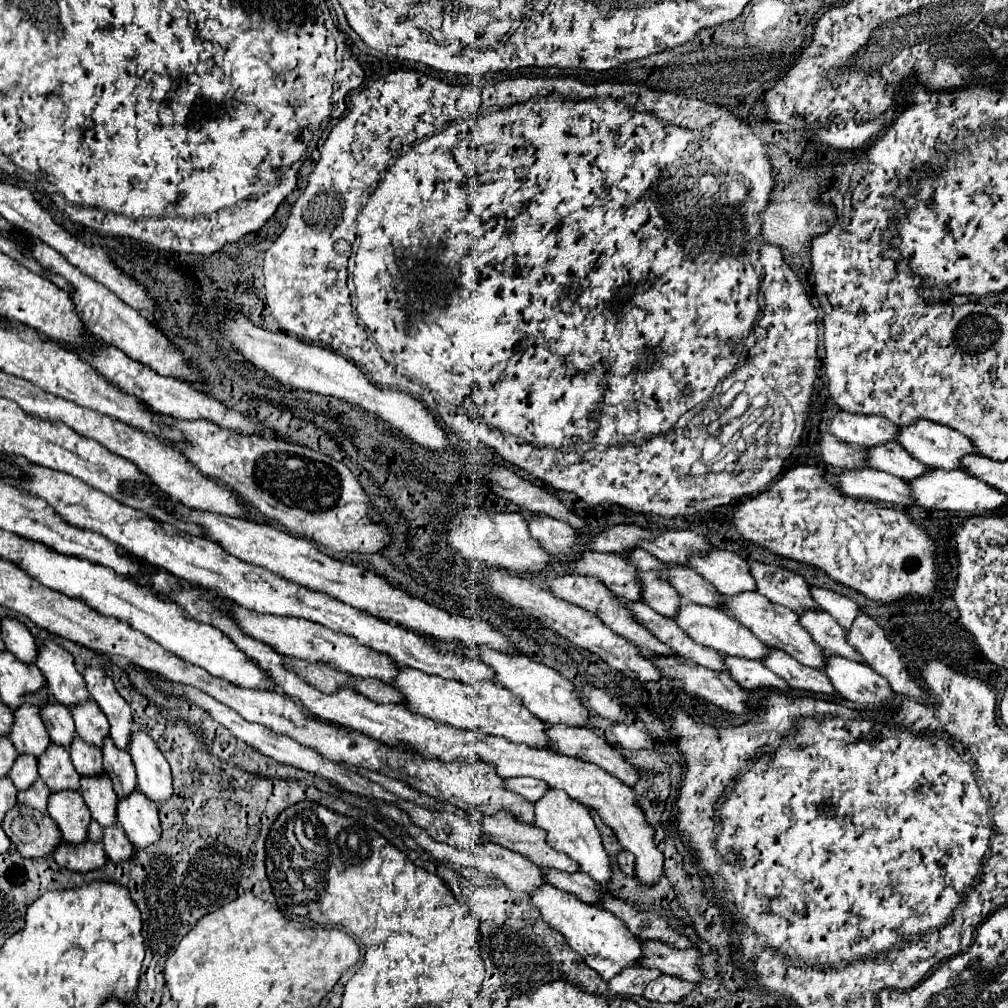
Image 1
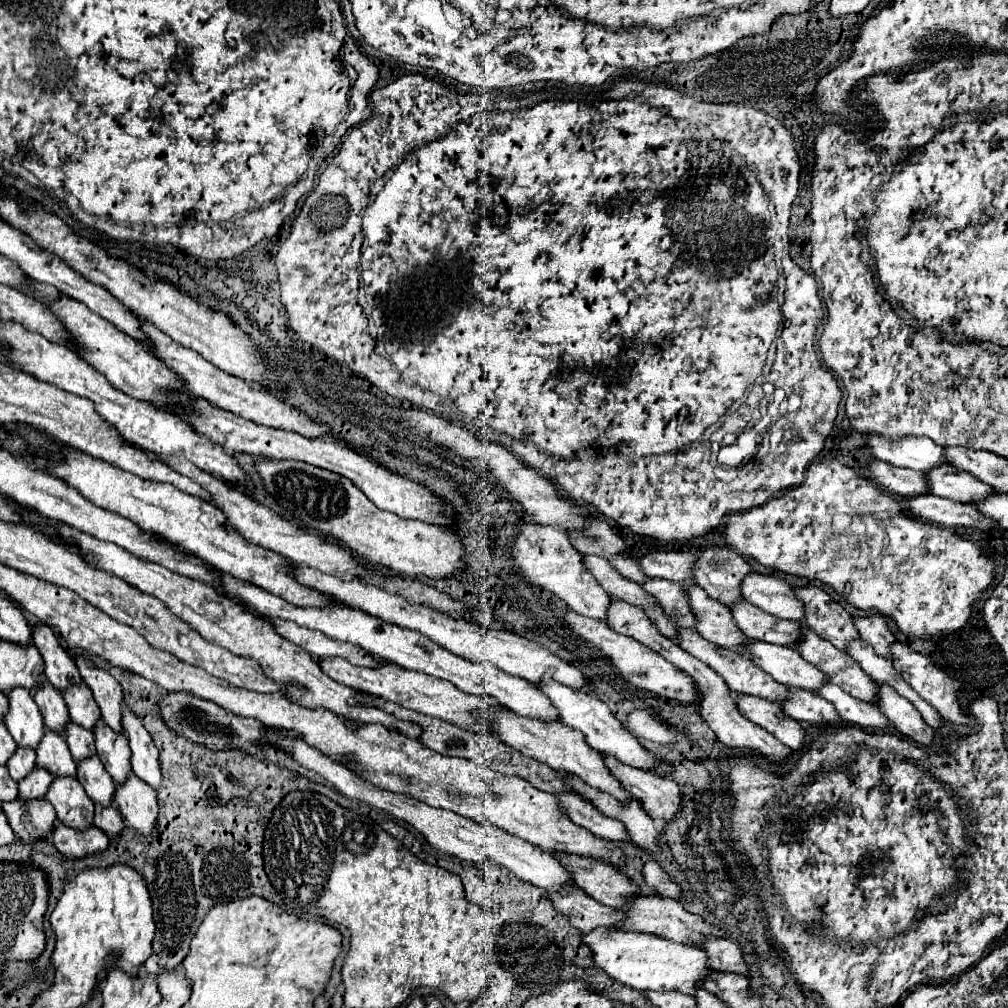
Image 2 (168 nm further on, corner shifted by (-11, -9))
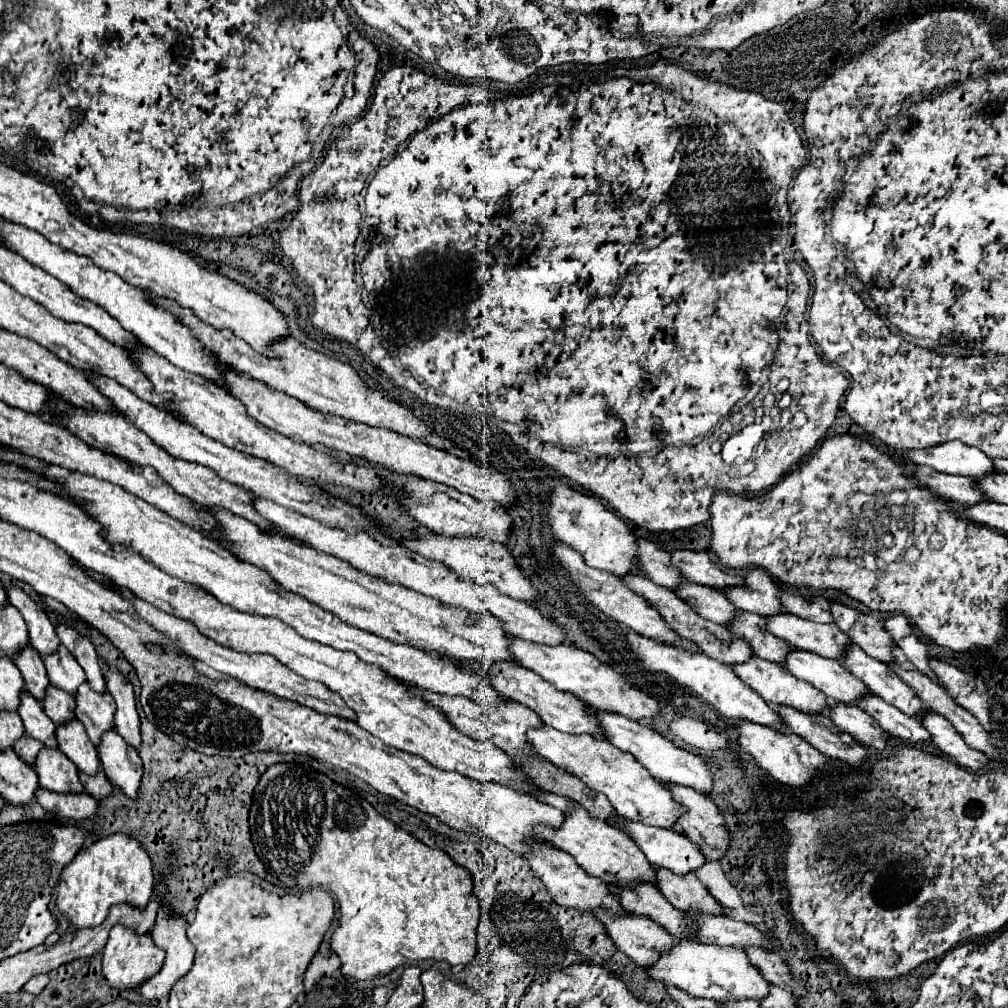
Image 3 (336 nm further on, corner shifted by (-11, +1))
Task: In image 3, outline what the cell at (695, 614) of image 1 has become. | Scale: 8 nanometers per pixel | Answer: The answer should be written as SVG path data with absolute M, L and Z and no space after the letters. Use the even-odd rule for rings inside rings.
M793 650L787 656L785 668L799 680L813 684L831 702L857 704L865 696L873 694L859 678L855 678L847 668L843 668L843 664L813 652Z

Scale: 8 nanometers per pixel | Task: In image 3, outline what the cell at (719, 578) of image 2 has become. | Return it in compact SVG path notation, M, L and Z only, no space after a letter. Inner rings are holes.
M755 568L755 570L747 572L745 586L725 590L725 596L731 598L731 602L739 610L755 612L755 614L761 614L761 616L787 612L779 594L781 594L781 590L777 588L777 584L761 568Z

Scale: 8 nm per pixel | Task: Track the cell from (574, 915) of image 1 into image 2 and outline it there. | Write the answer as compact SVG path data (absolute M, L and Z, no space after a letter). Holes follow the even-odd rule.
M595 928L591 932L583 932L581 936L587 948L593 952L593 966L603 970L615 982L621 982L635 990L679 990L693 996L695 988L699 988L701 978L711 970L707 966L707 956L703 950L689 944L675 944L659 936L609 928Z

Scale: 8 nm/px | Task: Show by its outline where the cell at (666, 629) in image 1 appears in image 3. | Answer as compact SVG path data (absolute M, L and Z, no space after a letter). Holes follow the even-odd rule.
M753 656L749 662L735 664L733 670L739 678L743 678L743 682L747 686L751 686L757 694L761 694L761 698L765 702L769 702L771 706L789 706L789 708L795 708L795 710L805 712L805 714L821 714L821 712L831 708L829 702L827 702L827 696L823 692L815 690L809 682L795 678L791 672L787 672L783 666L779 666L775 662Z

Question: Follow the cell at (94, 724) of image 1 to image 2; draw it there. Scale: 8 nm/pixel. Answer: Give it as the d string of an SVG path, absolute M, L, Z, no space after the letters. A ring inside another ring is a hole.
M81 682L81 684L71 686L67 692L63 692L63 698L69 706L73 724L79 724L79 726L89 730L89 728L95 728L95 724L101 720L99 706L95 704L87 684Z

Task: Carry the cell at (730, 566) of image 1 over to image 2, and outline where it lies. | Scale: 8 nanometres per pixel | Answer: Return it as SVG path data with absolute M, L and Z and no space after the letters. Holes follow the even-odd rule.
M749 572L741 582L741 596L771 616L803 620L803 604L779 576Z

